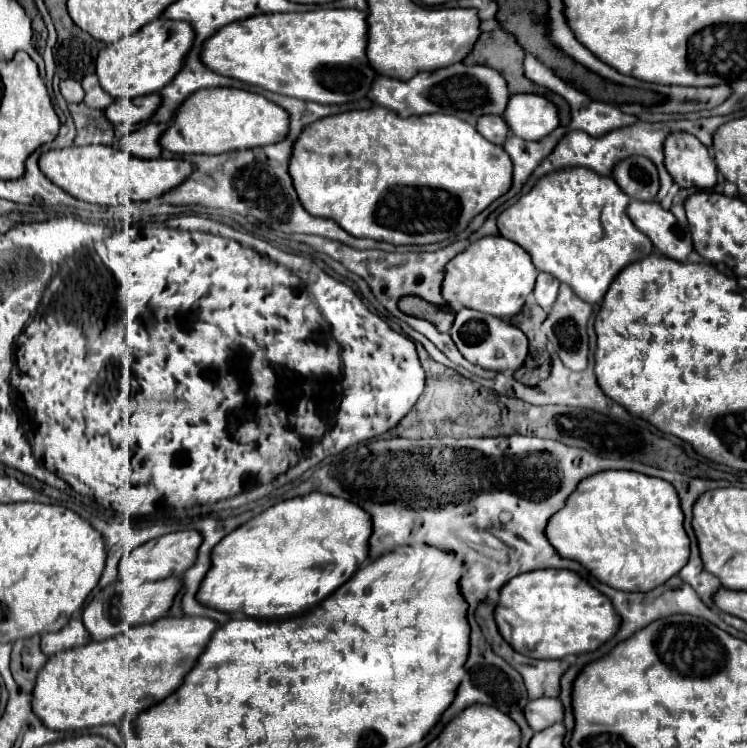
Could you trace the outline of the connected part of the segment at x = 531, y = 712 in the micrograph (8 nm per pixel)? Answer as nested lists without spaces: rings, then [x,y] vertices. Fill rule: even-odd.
[[[534,699],[528,703],[528,709],[524,709],[524,717],[534,731],[542,731],[548,725],[562,721],[562,705],[558,699]]]

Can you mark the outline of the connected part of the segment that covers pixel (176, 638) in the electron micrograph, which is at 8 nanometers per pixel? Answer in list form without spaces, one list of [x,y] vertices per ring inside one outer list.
[[[164,617],[148,625],[136,625],[128,629],[128,633],[120,633],[106,641],[90,641],[88,645],[52,655],[36,677],[32,689],[32,711],[48,729],[54,731],[78,731],[106,723],[120,723],[120,719],[128,715],[132,719],[144,709],[160,703],[182,683],[184,675],[208,645],[214,629],[216,621],[206,617]]]

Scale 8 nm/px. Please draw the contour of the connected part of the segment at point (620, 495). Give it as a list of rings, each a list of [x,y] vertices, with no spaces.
[[[616,469],[580,481],[544,531],[560,557],[578,561],[600,583],[620,591],[650,591],[688,561],[690,539],[682,523],[680,501],[668,481]]]

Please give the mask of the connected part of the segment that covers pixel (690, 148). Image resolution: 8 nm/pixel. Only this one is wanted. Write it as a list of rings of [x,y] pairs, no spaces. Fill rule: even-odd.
[[[690,133],[666,137],[664,163],[672,179],[684,189],[712,189],[716,185],[716,163],[710,151]]]

